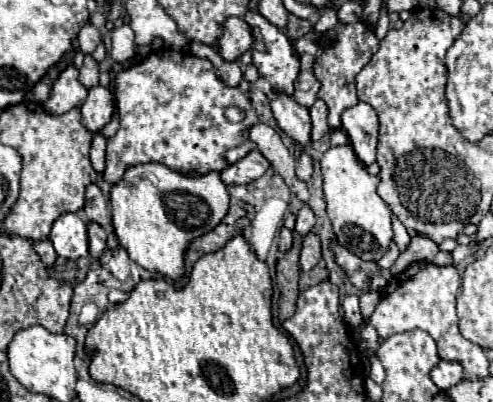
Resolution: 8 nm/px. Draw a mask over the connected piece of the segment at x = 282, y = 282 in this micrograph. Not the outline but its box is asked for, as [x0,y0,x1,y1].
[277,233,303,321]

